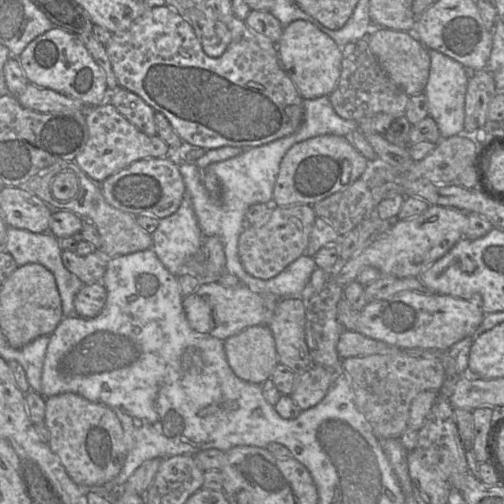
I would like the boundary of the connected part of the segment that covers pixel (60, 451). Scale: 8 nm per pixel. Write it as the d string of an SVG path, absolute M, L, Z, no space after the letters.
M72 393L45 399L44 422L50 433L49 447L58 456L70 478L84 489L101 488L121 471L126 458L122 424L108 406Z

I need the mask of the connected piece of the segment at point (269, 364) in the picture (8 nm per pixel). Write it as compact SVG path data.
M255 325L224 341L228 364L243 381L262 385L279 364L274 336L267 325Z

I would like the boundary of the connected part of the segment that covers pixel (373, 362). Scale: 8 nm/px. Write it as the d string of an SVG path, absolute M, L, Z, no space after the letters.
M402 353L349 357L342 360L341 369L351 377L356 408L364 415L371 425L373 434L380 441L390 438L399 439L408 427L413 399L421 392L439 391L446 379L441 360L407 356Z

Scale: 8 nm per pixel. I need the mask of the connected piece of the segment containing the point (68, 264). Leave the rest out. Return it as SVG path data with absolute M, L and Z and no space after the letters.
M63 250L61 258L64 266L75 274L84 285L102 282L106 273L107 260L99 251L80 256L76 252Z

